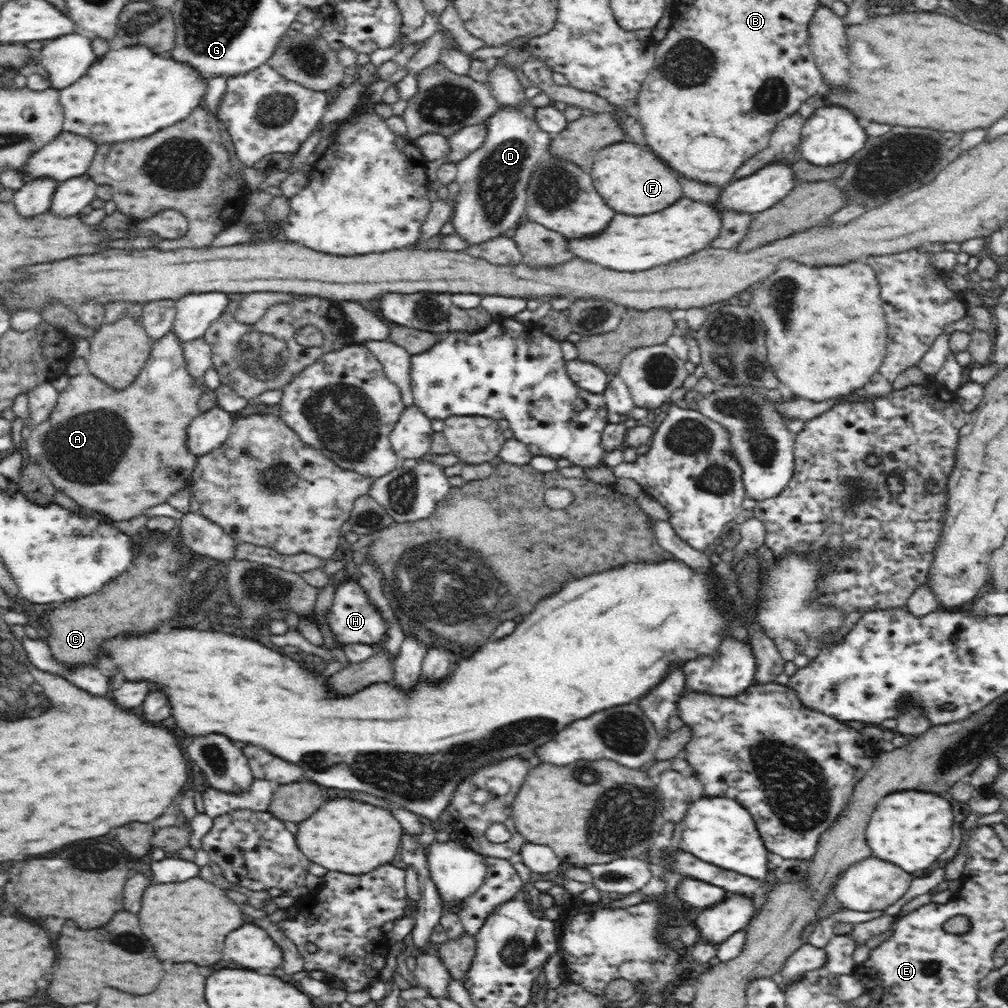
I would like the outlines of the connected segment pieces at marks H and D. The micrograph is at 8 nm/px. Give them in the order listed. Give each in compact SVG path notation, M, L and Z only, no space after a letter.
M344 582L336 588L334 604L328 614L328 622L332 632L336 634L338 642L342 644L378 644L387 631L387 622L380 616L380 613L368 602L364 588L356 582Z
M500 108L485 120L484 126L485 140L482 148L474 150L455 164L457 166L455 180L459 184L459 191L455 196L455 209L451 223L456 236L466 240L469 249L474 244L482 243L486 239L511 233L525 219L527 186L530 184L536 168L542 164L543 158L548 156L549 143L552 138L534 121L526 118L519 108Z

